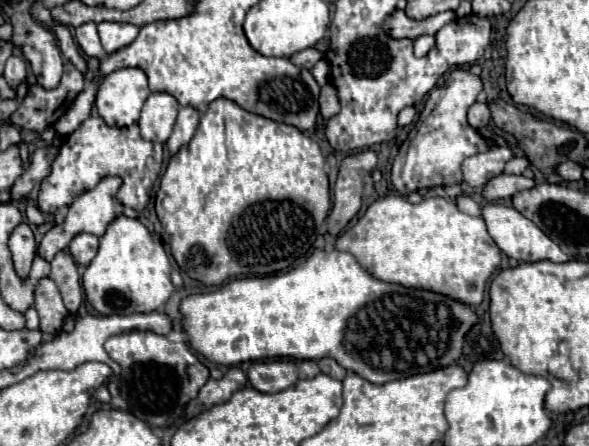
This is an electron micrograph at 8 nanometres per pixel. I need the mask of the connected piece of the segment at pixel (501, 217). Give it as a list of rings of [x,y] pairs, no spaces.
[[[488,203],[482,207],[482,217],[488,225],[488,233],[496,241],[496,245],[512,259],[516,261],[552,261],[552,263],[564,263],[570,257],[560,251],[556,243],[552,243],[530,219],[526,219],[520,211],[516,211],[512,205],[500,205],[500,203]]]

